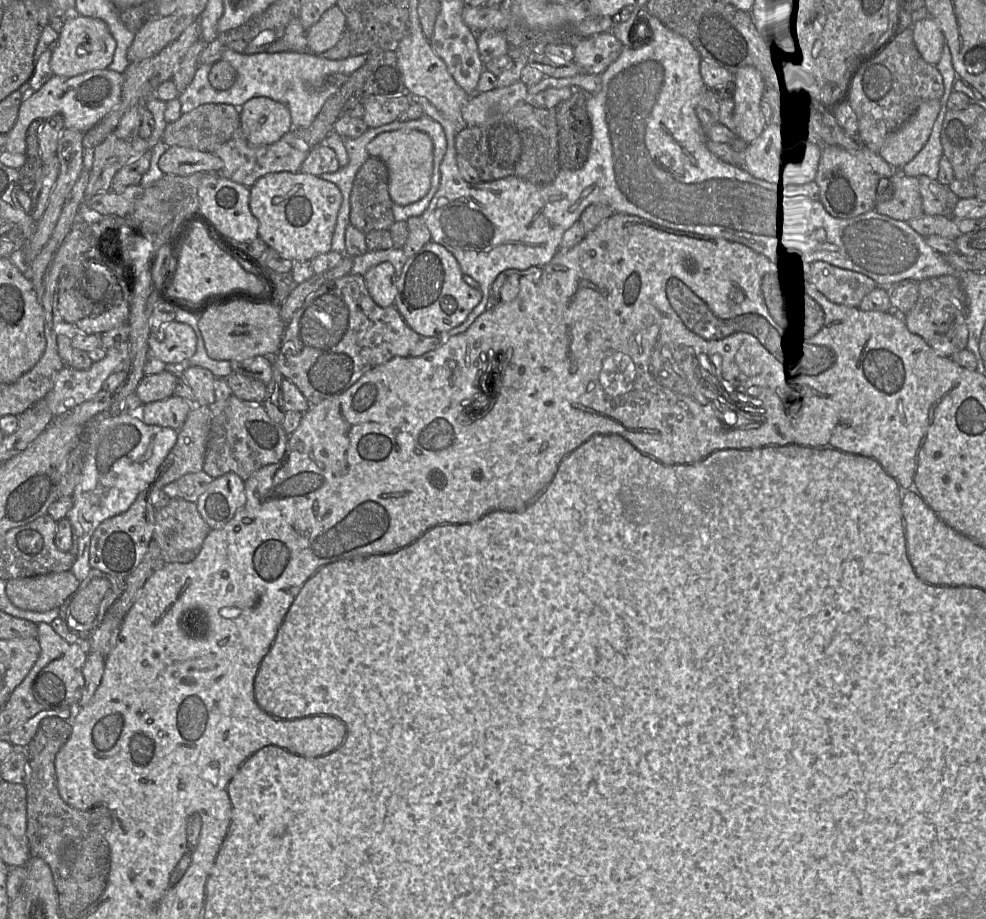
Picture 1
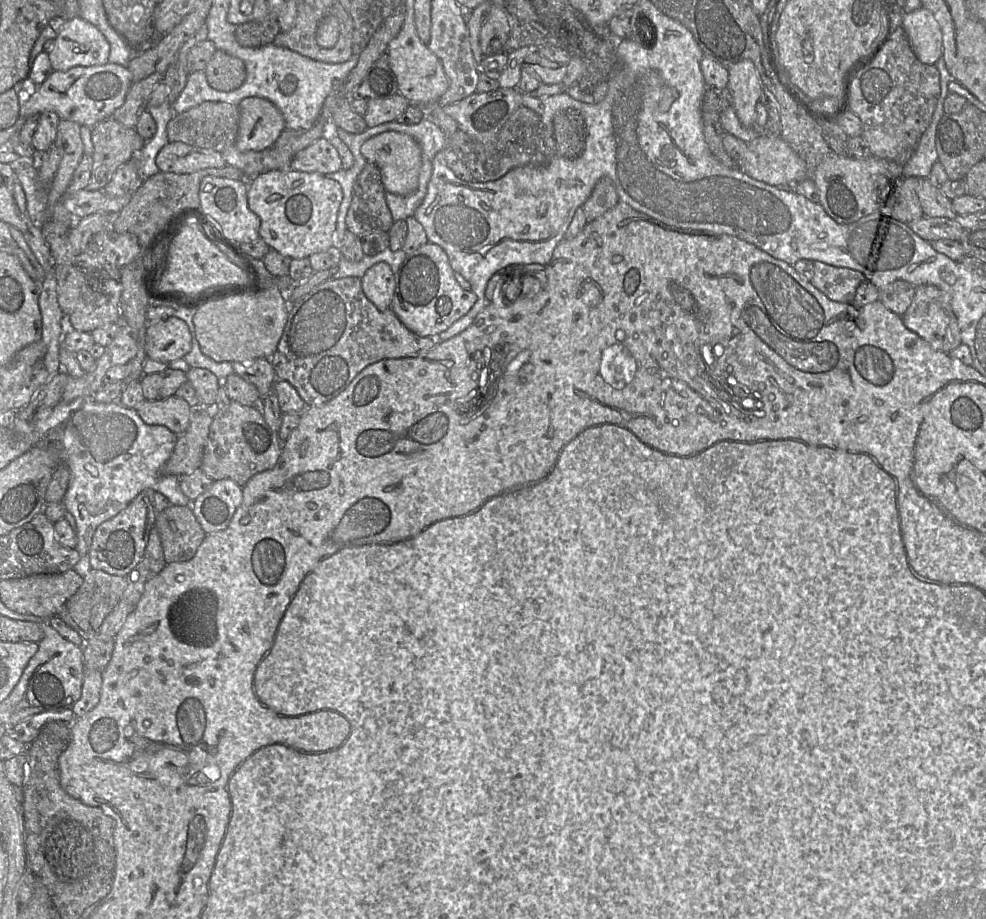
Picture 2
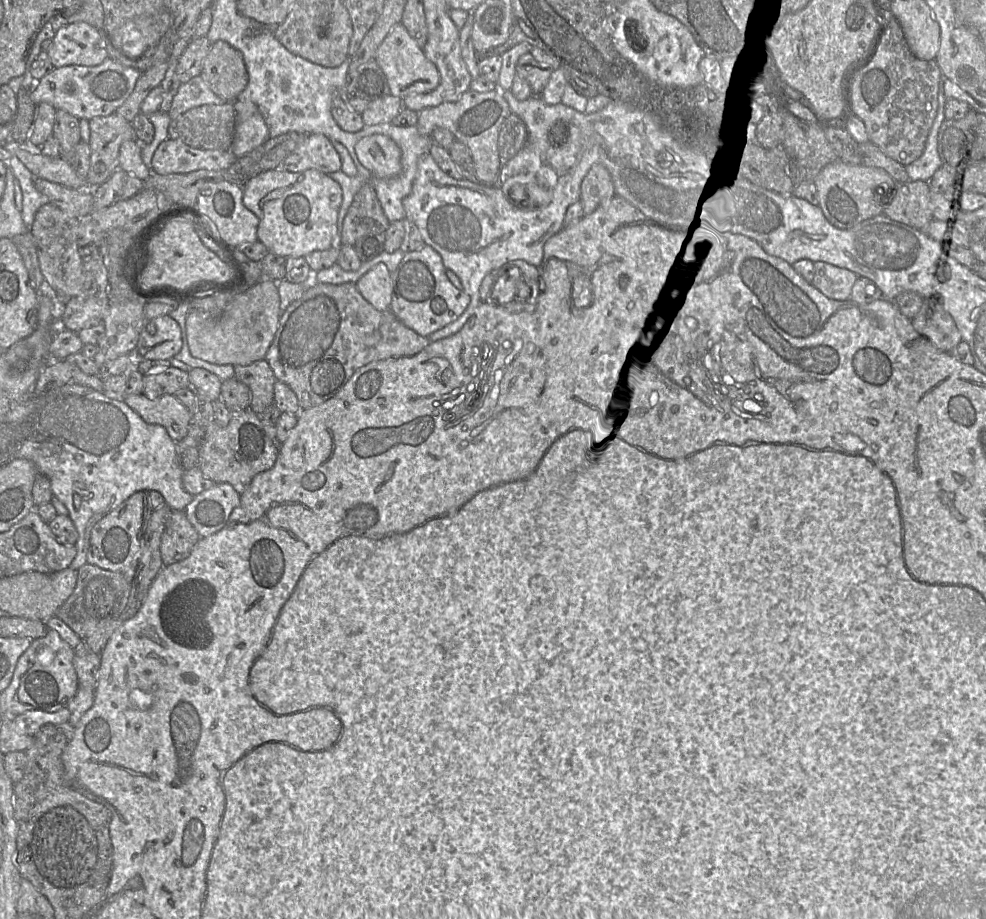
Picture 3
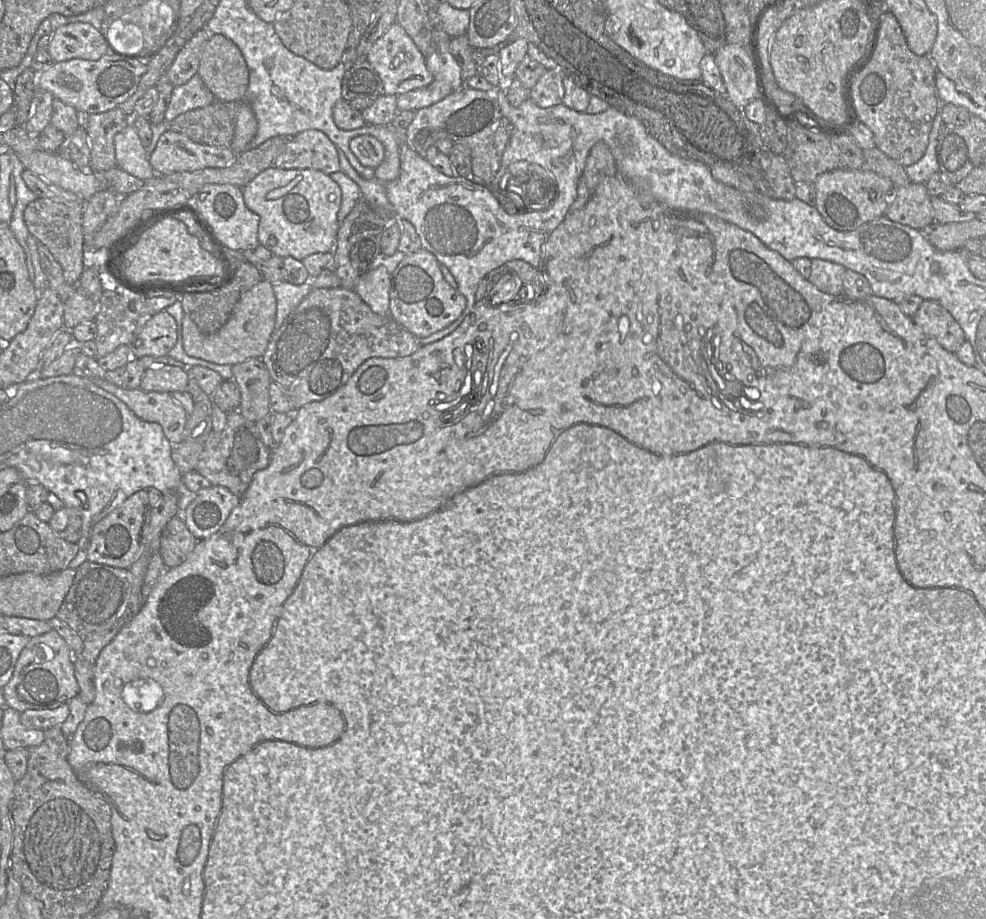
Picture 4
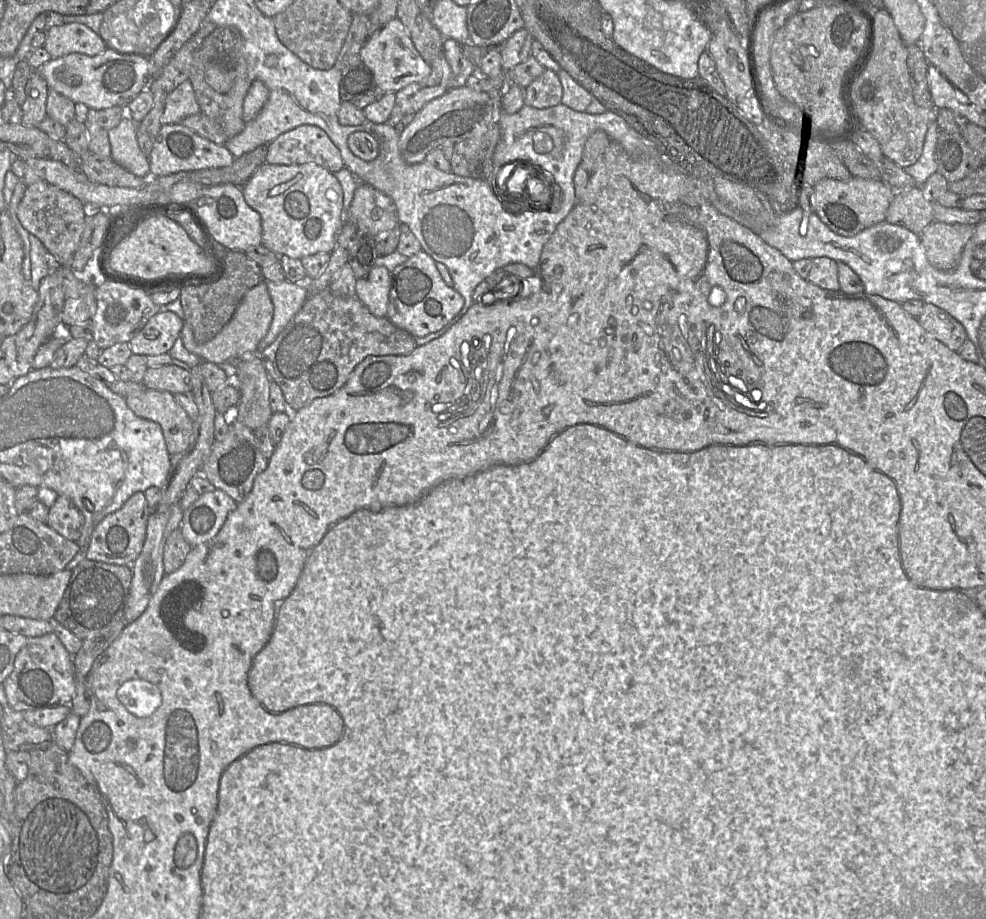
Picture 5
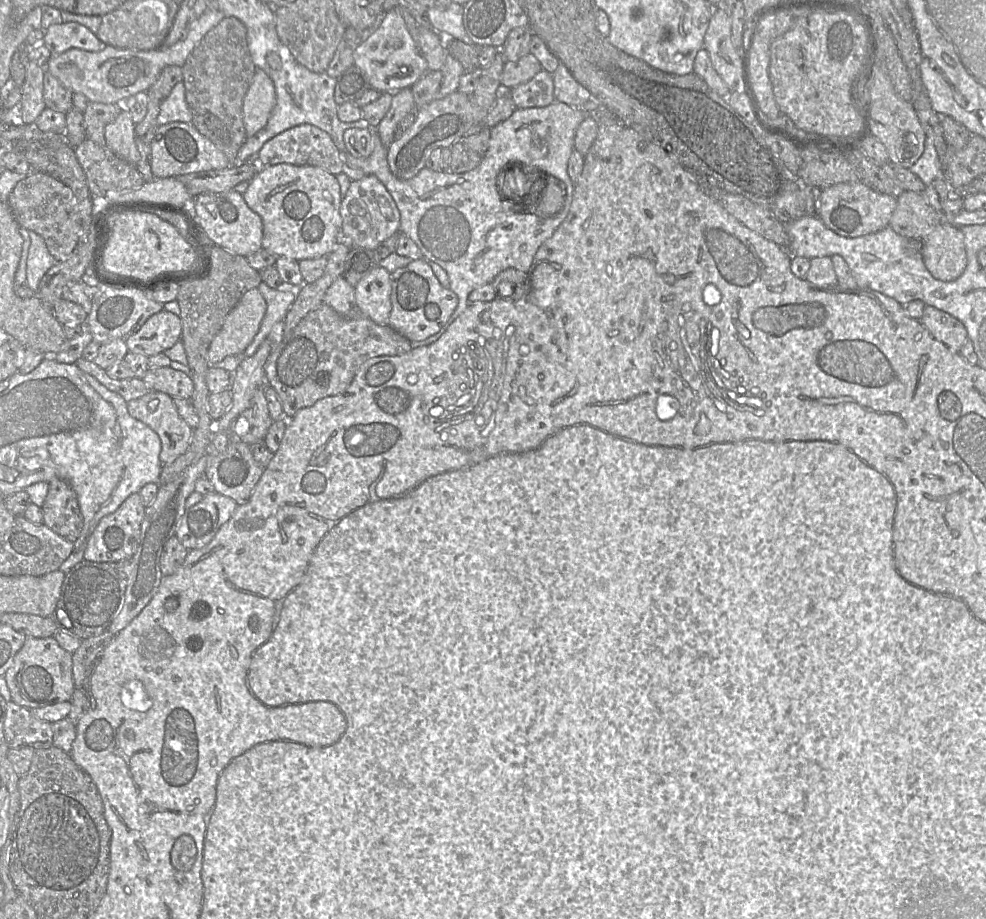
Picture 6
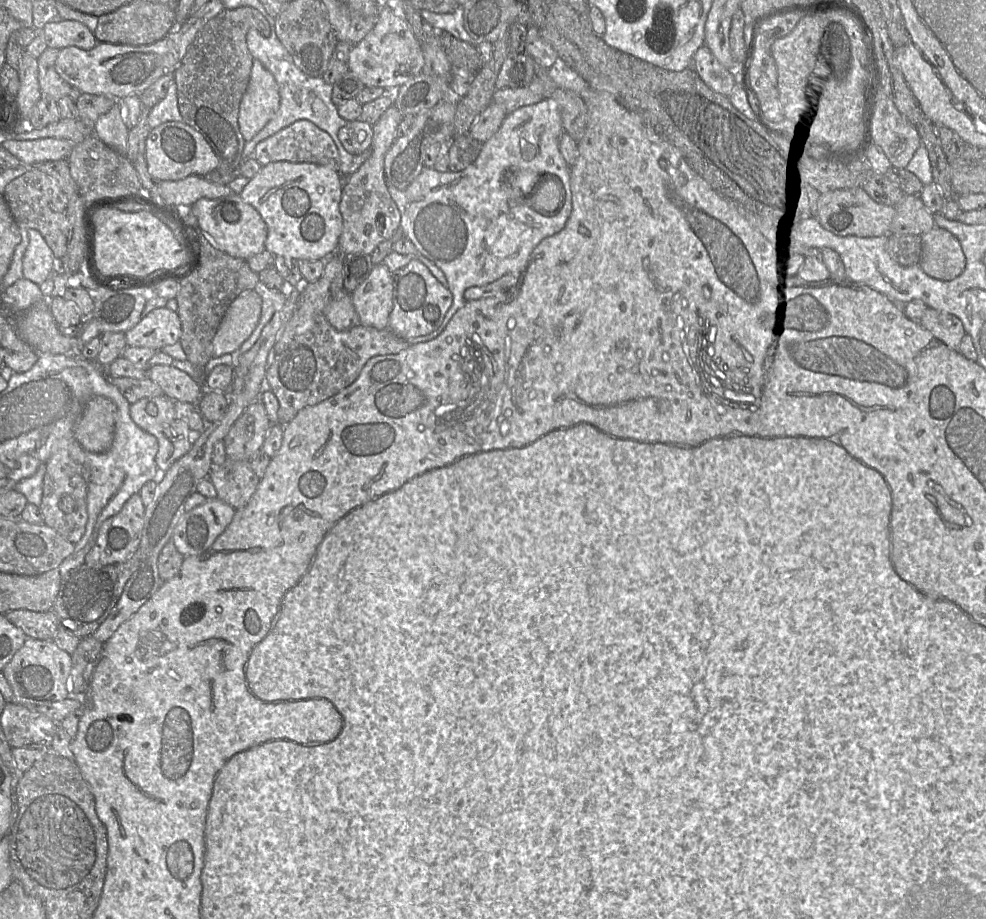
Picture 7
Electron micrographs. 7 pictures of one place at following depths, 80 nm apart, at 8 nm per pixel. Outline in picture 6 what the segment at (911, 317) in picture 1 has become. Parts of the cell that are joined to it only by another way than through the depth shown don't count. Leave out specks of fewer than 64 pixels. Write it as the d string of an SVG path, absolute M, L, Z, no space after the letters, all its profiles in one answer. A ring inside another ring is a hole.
M925 305L919 319L937 341L942 342L950 351L959 353L968 339L964 324L952 315L933 306Z

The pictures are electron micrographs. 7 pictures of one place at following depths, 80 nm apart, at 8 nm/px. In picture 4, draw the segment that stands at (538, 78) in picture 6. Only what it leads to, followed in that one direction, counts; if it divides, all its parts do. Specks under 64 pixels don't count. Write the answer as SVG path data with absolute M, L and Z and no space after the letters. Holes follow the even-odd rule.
M560 69L547 70L529 91L529 99L541 108L561 104L564 98L563 77Z

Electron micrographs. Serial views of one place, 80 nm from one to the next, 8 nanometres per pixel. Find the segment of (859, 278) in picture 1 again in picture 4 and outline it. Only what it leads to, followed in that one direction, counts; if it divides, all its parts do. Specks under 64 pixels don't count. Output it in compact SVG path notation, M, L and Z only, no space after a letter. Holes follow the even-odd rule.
M811 259L811 274L808 280L822 292L832 295L843 294L844 266L823 259Z

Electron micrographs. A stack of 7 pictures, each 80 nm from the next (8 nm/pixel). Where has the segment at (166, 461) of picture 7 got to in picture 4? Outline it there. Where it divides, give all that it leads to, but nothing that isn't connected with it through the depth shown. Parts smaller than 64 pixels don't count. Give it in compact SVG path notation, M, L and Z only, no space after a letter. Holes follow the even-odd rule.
M89 378L95 385L114 395L140 419L158 423L172 445L183 439L188 414L170 393L147 392L140 388L119 387L105 378Z

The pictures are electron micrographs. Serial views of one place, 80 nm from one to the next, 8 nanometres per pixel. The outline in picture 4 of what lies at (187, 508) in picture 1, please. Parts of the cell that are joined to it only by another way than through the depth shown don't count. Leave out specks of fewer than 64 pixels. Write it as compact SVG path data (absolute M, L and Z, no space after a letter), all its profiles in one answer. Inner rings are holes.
M181 515L174 516L161 535L160 555L166 569L179 566L196 545L197 539L188 530Z

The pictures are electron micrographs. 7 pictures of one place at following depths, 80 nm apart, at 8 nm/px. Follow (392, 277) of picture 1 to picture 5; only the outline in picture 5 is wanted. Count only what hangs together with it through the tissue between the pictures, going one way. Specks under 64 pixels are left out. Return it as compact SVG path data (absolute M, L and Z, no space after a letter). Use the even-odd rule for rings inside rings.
M375 266L368 275L357 279L356 297L376 317L386 317L391 289L391 273L384 266Z

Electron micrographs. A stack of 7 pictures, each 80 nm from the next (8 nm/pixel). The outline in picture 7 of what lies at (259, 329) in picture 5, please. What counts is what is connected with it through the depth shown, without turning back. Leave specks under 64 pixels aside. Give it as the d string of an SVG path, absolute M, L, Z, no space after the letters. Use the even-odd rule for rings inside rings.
M254 289L241 292L227 308L212 340L212 357L231 354L250 337L262 310L262 299Z

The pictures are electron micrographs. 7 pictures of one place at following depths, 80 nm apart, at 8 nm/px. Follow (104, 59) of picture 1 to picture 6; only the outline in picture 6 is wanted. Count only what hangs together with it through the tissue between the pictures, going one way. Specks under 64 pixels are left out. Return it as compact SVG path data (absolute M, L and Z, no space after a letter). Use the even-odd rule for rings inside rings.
M76 22L52 24L44 31L44 44L52 55L59 55L71 48L97 52L106 46L87 27Z

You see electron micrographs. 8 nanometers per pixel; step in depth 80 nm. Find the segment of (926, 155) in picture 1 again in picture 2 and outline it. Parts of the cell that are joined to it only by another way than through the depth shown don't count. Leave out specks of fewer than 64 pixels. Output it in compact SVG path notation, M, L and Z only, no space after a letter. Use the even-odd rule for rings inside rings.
M936 105L928 128L921 136L911 157L902 166L903 177L929 179L932 167L938 162L936 130L944 114L944 105Z

